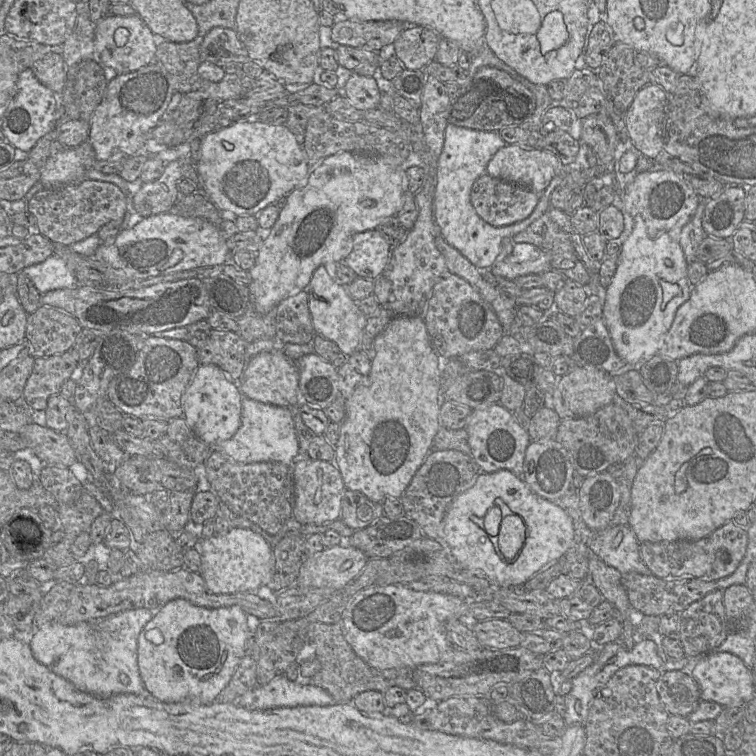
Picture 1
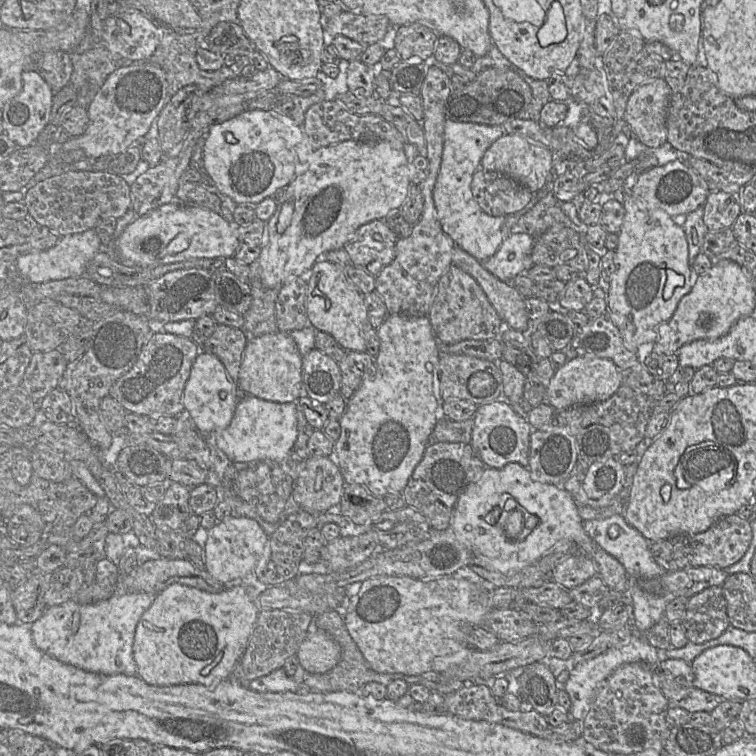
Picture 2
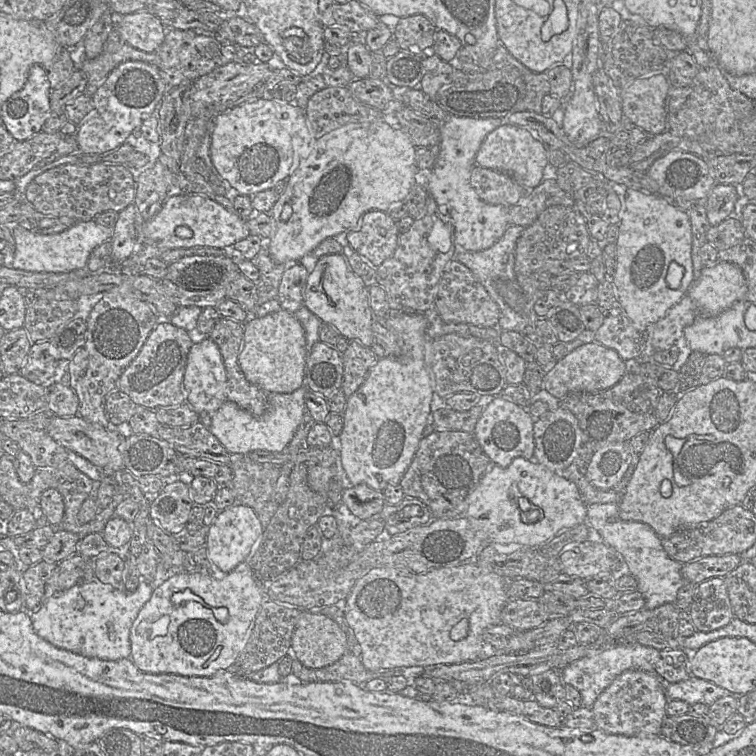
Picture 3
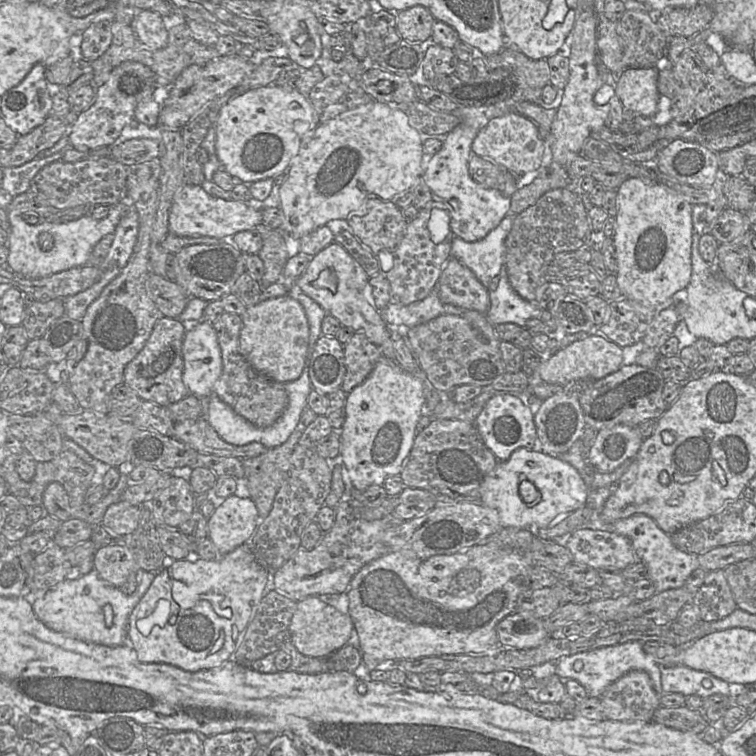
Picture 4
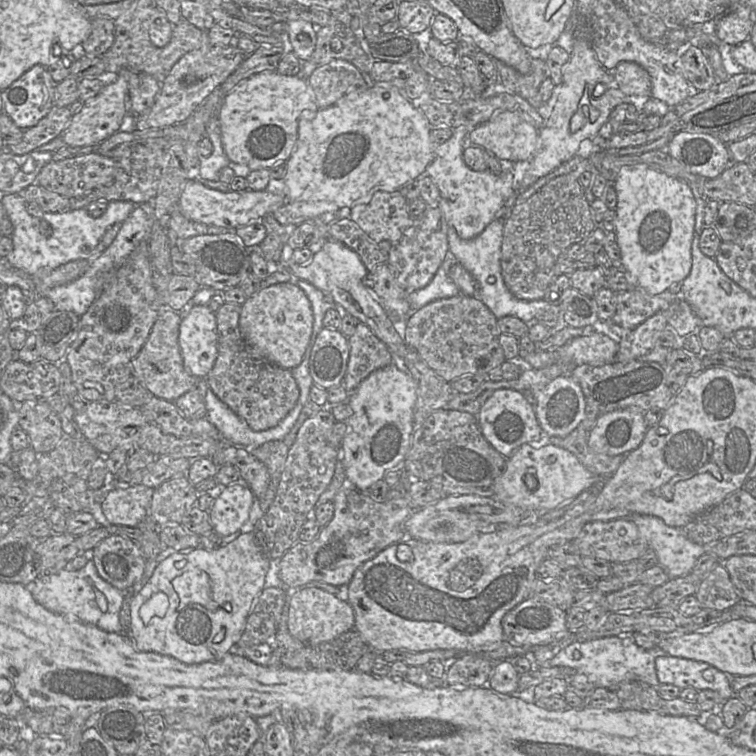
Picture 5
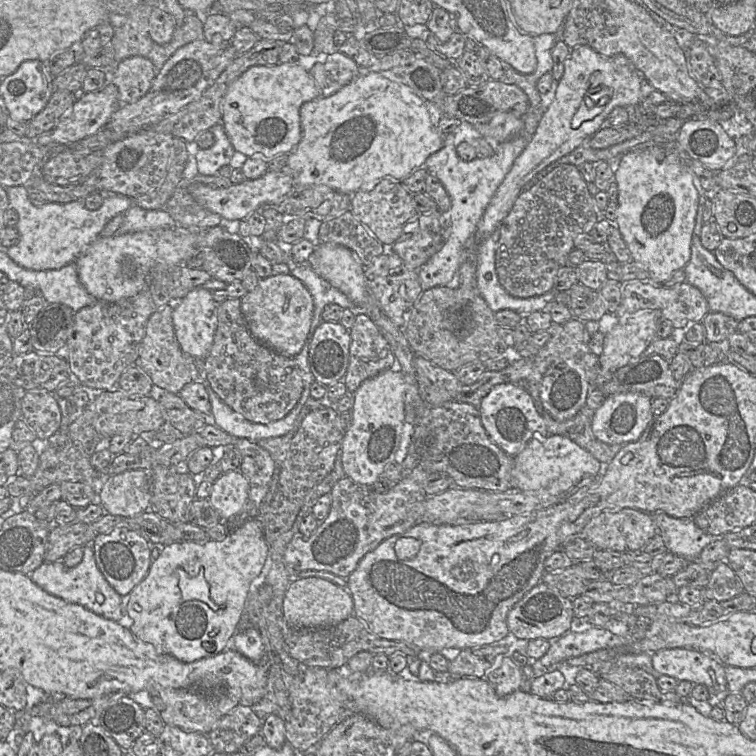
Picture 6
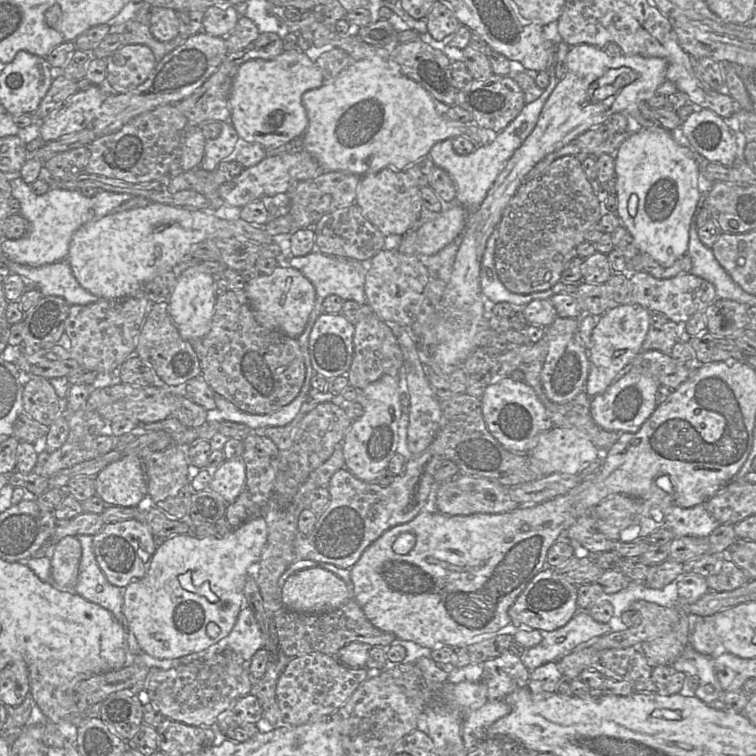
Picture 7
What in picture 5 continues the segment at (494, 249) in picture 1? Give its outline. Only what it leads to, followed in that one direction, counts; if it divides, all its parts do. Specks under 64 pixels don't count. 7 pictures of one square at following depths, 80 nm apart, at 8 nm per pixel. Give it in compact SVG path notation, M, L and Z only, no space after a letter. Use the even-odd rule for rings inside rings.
M465 126L454 129L452 136L435 149L435 157L426 168L425 175L429 176L440 192L439 209L444 215L448 226L455 229L459 238L469 240L479 235L497 217L506 217L511 206L514 205L514 197L519 188L521 178L529 168L529 161L511 163L500 160L502 172L495 174L489 169L474 171L463 160L463 150L472 146L469 142L470 131Z

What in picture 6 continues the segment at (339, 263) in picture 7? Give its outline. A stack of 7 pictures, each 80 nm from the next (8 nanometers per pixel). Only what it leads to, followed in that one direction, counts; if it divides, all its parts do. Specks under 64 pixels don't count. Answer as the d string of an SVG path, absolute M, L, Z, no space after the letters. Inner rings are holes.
M297 263L290 271L293 276L307 287L313 298L314 309L310 327L313 334L317 326L323 321L322 312L328 304L333 303L339 305L342 309L350 309L355 316L363 312L344 293L320 277L308 263Z

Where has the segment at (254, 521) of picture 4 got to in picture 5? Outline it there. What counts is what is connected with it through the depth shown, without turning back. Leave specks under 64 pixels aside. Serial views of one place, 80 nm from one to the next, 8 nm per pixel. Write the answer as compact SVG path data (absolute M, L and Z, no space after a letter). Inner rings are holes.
M236 482L226 487L219 487L219 494L209 511L213 530L221 537L239 534L249 519L253 504L253 493L245 482Z

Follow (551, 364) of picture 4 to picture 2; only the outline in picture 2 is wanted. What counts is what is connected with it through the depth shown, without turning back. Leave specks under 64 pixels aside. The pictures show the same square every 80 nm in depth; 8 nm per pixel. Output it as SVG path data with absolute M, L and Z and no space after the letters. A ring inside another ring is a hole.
M577 355L556 369L546 387L550 406L555 411L578 405L602 402L610 398L622 384L622 373L609 359Z

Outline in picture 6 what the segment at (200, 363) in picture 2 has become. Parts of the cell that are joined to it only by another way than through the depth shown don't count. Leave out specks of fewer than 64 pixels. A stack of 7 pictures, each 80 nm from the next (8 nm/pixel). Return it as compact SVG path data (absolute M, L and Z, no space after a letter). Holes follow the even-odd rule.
M203 286L196 287L174 302L172 322L182 351L204 360L211 350L217 326L217 304L212 292Z

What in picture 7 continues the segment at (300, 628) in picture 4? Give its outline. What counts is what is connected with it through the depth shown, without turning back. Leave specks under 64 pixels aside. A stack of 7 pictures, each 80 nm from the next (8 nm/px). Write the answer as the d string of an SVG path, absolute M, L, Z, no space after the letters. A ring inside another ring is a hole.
M321 567L301 569L282 586L284 608L302 613L330 611L352 598L352 591L333 572Z

